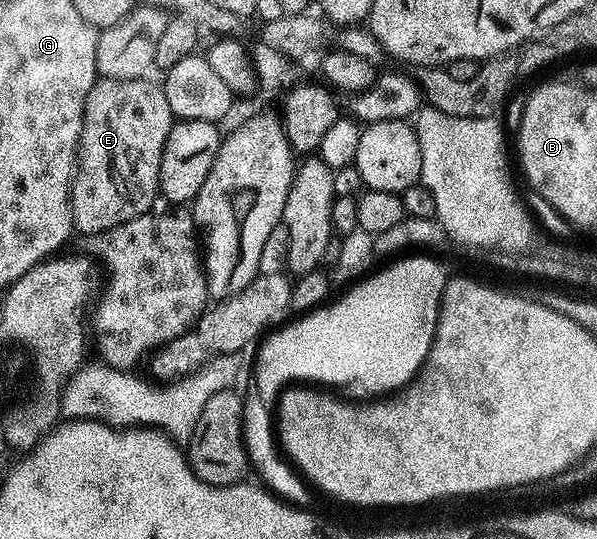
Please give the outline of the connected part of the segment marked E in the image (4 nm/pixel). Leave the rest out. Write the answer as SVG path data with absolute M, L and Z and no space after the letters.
M106 78L96 79L95 85L89 90L83 106L83 121L79 130L77 143L77 163L73 168L73 175L69 181L69 201L71 205L71 223L76 233L84 232L85 235L94 237L101 232L107 232L113 226L121 226L121 222L129 222L133 218L150 213L151 203L155 196L160 195L159 191L159 166L165 138L169 136L169 130L173 123L173 117L169 110L169 102L165 98L162 87L158 83L150 84L150 79L141 80L109 80Z

